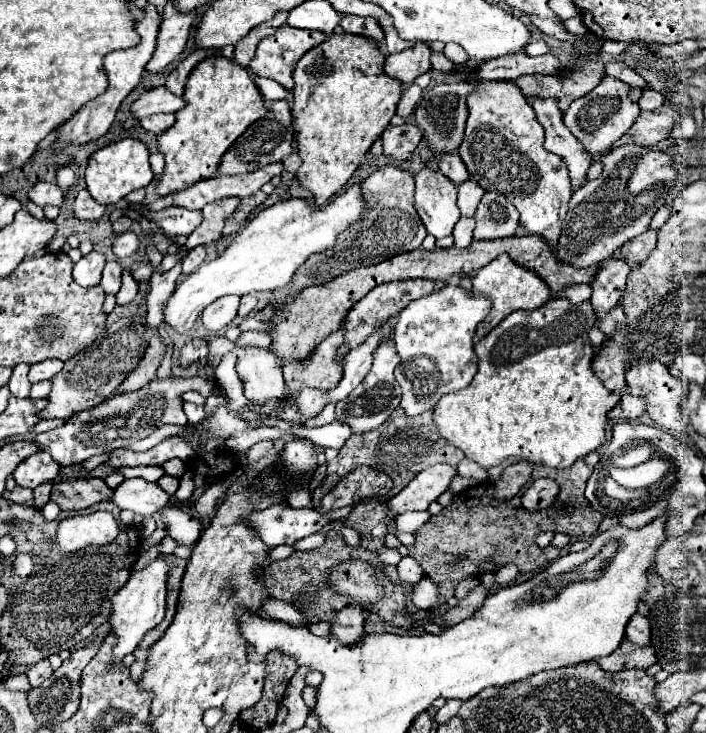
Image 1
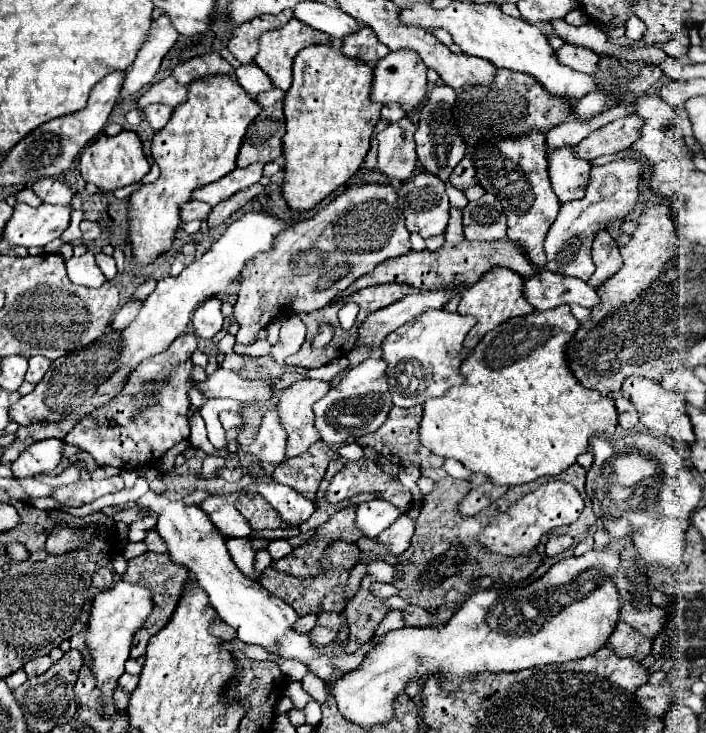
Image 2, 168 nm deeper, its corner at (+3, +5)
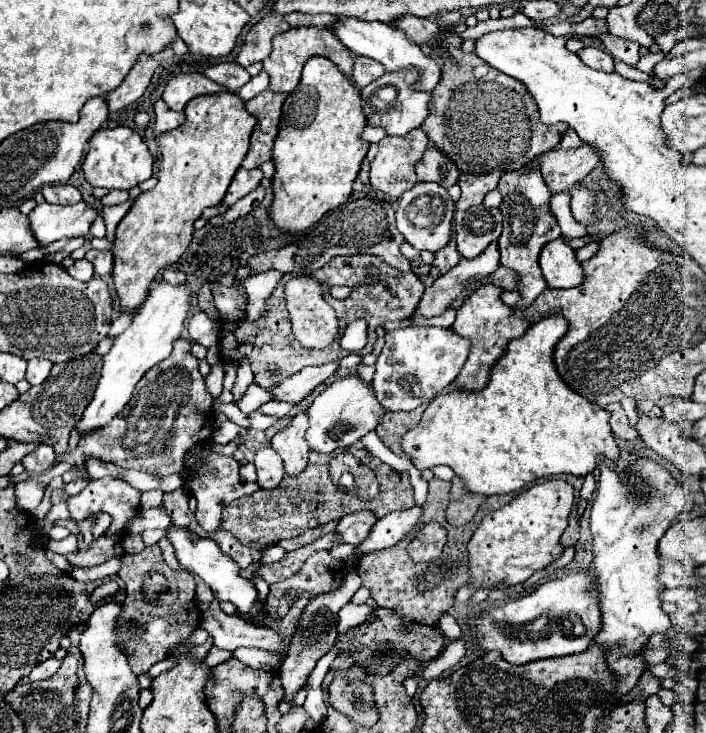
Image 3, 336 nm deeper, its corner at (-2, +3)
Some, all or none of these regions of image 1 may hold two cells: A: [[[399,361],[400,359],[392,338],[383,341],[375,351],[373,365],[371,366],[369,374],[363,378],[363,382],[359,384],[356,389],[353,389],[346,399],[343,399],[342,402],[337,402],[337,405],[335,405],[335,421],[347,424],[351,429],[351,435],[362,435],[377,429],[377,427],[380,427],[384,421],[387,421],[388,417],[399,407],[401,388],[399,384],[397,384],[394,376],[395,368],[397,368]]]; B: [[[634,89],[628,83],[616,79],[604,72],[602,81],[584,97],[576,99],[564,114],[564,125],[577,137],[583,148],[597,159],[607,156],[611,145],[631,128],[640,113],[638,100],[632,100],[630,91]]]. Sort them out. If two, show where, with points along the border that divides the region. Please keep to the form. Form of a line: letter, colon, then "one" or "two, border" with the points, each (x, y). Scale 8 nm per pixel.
A: one
B: one

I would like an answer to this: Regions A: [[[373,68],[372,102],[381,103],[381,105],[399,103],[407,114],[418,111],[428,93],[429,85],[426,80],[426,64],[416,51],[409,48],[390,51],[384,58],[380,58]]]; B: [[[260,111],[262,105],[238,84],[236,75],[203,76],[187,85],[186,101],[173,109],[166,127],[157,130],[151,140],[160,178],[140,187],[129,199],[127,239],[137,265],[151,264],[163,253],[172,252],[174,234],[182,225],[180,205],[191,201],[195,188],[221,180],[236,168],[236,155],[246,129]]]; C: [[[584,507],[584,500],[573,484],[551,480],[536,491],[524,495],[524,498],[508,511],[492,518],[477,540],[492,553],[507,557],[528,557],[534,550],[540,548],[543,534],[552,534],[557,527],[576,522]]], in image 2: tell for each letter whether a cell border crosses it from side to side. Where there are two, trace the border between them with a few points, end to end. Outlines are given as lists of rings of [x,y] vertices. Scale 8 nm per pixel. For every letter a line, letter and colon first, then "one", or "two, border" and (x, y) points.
A: one
B: one
C: one

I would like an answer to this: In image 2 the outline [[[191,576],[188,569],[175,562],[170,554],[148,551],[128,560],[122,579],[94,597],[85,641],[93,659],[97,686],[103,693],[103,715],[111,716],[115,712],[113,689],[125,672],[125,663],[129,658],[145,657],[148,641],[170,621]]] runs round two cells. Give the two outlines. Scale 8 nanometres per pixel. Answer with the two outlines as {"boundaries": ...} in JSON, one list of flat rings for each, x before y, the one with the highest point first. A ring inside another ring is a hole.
{"boundaries":[[[148,551,141,556,128,560,128,568,126,568,126,572,122,574,121,578,127,581,143,582,152,589,153,598,155,599,155,607,151,612,151,616,148,616,147,623,137,632,129,658,137,659,145,657,148,641,150,641,152,635,158,634,160,630,163,630,166,624,168,624,168,621,170,621,182,597,184,586,186,583,189,583,189,577,191,576,188,569,175,562,168,553]],[[118,580,113,587,103,589,94,597,92,612,85,634,85,641,93,659,93,671,97,686,103,693,101,713,111,716,115,712,112,701,113,689,118,685,118,678,125,672,132,644,137,632,148,621,148,616,155,607,152,589,140,581]]]}

